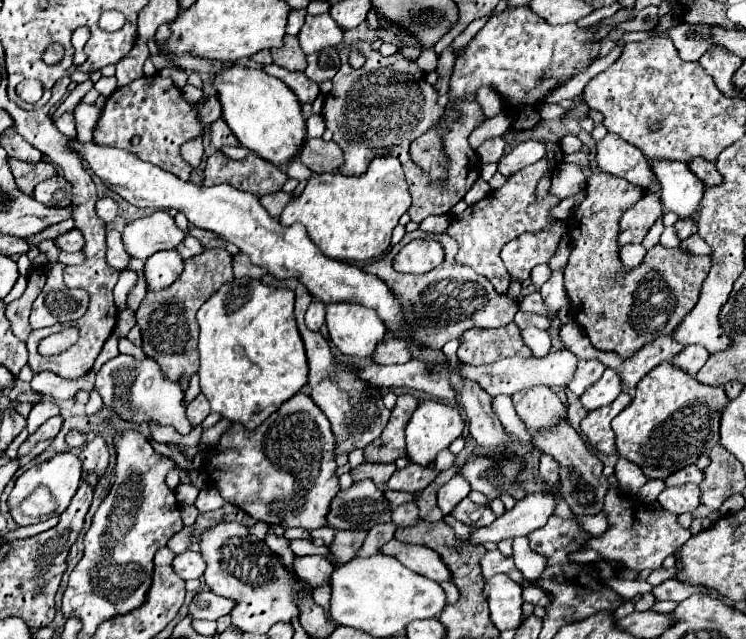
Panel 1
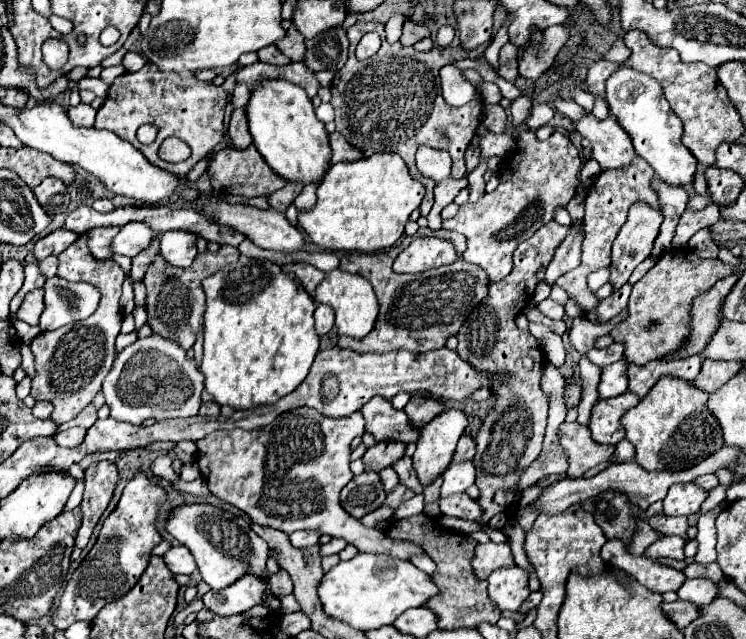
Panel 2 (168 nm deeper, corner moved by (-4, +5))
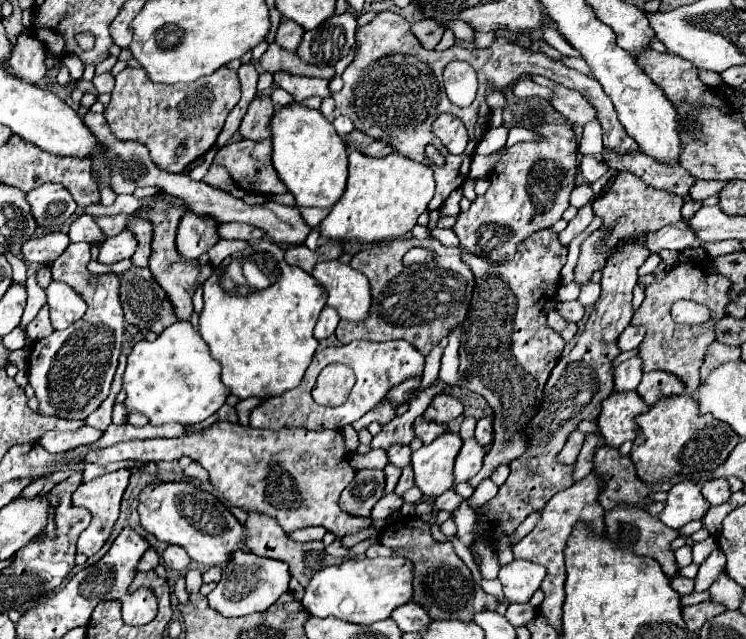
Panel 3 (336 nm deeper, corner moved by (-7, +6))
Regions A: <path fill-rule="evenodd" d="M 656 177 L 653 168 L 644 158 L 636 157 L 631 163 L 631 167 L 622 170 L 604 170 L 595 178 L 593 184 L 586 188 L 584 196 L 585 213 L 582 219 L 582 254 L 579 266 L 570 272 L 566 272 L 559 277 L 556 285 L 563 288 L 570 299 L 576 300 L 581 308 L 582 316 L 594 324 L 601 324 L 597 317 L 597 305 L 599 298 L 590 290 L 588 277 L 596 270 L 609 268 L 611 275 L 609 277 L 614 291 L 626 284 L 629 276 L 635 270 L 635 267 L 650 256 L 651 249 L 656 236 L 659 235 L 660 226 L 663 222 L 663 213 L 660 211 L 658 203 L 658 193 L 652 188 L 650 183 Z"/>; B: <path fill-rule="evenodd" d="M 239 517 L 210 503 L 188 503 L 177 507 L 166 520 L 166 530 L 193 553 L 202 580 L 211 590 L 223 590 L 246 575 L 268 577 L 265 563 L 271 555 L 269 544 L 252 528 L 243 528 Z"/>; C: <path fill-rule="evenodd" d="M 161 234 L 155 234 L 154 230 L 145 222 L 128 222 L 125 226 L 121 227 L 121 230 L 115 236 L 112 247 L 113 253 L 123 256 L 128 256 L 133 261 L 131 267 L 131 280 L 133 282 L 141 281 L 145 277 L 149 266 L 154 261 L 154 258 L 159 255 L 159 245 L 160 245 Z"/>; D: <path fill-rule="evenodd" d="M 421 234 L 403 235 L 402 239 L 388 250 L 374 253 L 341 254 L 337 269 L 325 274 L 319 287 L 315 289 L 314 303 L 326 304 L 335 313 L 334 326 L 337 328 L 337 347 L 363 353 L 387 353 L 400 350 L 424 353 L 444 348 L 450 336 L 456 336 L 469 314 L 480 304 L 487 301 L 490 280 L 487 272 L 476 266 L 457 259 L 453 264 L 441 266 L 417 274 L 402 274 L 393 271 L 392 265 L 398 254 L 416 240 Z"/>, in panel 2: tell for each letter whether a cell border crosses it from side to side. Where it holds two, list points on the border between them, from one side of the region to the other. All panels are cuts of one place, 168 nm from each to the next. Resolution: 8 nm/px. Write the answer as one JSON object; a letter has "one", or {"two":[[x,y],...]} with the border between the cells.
{"A":{"two":[[659,209],[644,200],[637,200],[628,208],[626,219],[612,241],[609,267]]},"B":"one","C":{"two":[[155,234],[147,247],[131,258]]},"D":{"two":[[338,266],[362,275],[370,283],[379,307],[372,329],[363,338],[338,336]]}}

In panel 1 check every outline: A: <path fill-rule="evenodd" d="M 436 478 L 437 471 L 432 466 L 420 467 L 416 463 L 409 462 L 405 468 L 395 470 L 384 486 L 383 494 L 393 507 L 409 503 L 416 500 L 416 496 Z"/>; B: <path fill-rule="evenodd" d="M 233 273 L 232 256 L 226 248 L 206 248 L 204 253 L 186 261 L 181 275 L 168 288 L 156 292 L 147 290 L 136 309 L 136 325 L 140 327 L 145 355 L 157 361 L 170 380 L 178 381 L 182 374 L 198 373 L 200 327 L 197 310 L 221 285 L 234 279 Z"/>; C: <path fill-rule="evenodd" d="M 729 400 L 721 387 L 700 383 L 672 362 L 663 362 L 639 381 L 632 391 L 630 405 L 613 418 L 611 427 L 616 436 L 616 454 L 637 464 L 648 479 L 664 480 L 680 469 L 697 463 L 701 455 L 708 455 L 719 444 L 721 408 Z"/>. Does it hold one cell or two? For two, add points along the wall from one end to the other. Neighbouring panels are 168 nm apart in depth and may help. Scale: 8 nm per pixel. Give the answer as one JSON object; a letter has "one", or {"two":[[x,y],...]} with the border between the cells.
{"A":{"two":[[385,486],[399,491],[411,492],[415,496]]},"B":"one","C":"one"}

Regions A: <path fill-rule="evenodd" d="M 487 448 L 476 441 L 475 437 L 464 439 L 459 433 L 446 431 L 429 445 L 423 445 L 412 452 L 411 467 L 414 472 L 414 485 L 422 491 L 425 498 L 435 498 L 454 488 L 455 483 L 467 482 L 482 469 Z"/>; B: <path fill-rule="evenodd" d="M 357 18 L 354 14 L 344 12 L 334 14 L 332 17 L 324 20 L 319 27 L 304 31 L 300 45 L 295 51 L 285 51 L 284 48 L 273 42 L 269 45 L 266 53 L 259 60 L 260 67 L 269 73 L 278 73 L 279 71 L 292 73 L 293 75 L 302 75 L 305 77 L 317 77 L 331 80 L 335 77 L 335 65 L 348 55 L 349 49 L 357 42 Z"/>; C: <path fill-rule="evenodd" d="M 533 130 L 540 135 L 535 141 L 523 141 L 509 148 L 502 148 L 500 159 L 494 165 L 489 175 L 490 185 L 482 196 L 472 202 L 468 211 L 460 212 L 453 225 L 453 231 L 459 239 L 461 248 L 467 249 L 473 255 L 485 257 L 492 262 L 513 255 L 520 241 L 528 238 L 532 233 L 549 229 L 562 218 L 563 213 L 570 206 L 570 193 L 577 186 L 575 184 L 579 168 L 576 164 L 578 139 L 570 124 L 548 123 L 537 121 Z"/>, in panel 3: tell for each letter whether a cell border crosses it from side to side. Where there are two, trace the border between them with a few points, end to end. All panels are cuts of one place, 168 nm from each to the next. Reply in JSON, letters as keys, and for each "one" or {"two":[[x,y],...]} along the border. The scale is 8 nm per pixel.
{"A":{"two":[[462,440],[453,464],[455,482]]},"B":{"two":[[295,52],[301,60],[306,62],[334,66]]},"C":"one"}

